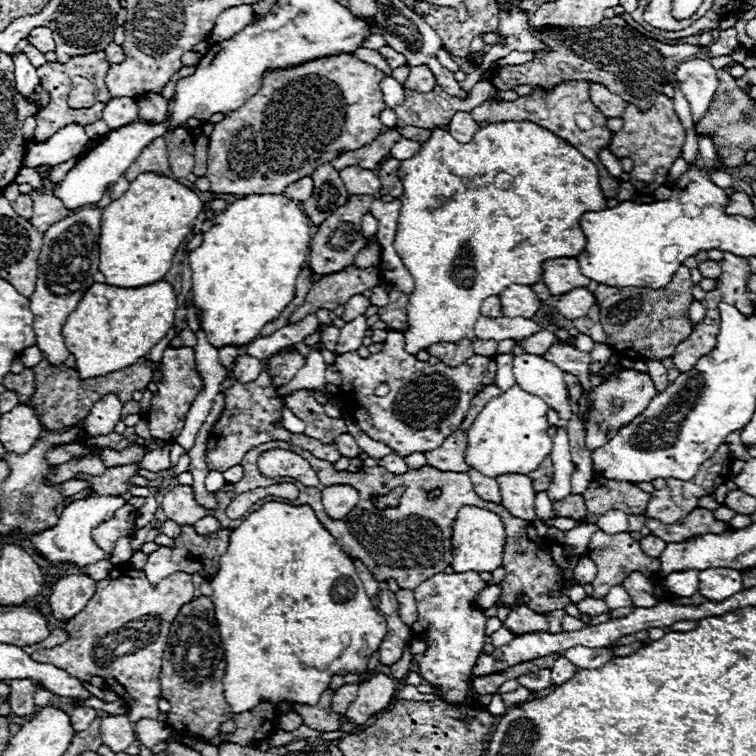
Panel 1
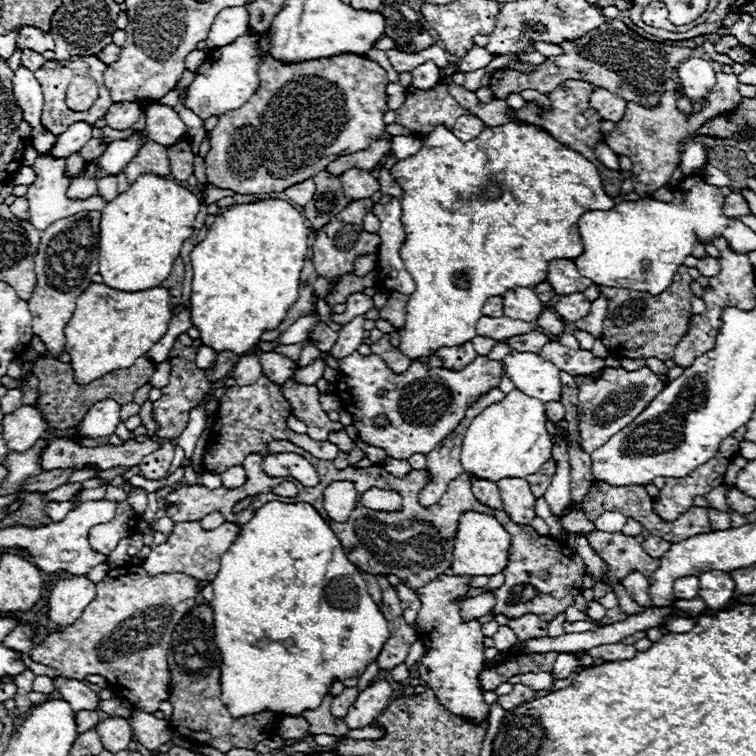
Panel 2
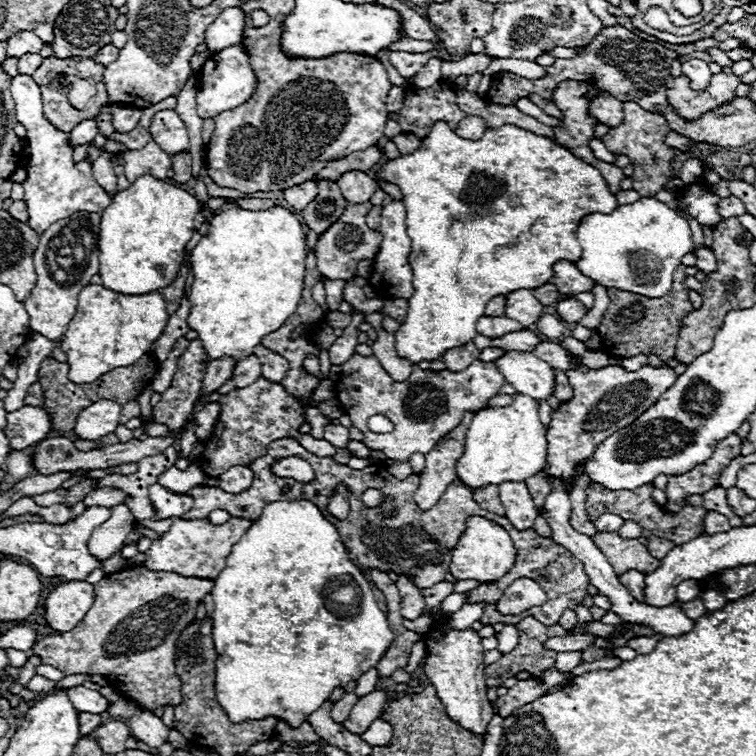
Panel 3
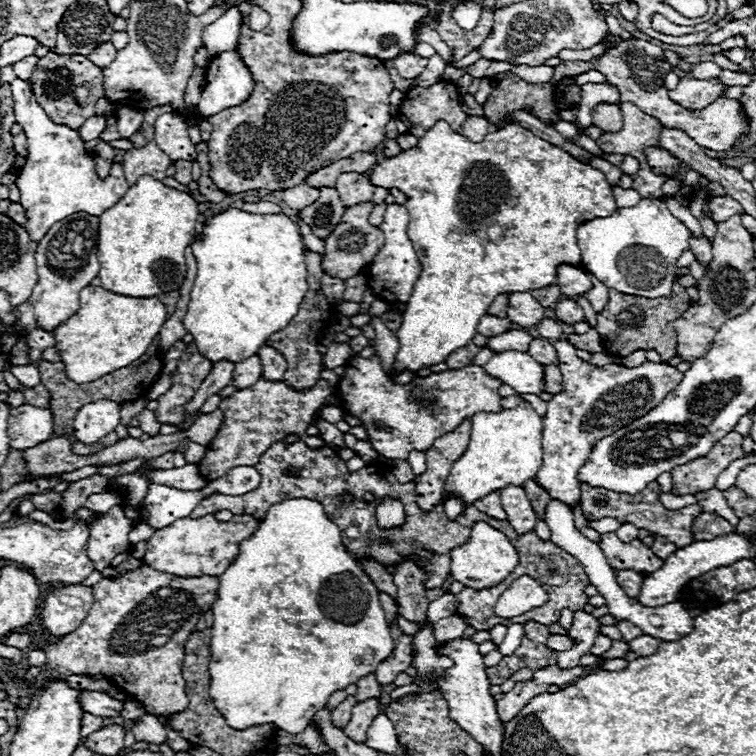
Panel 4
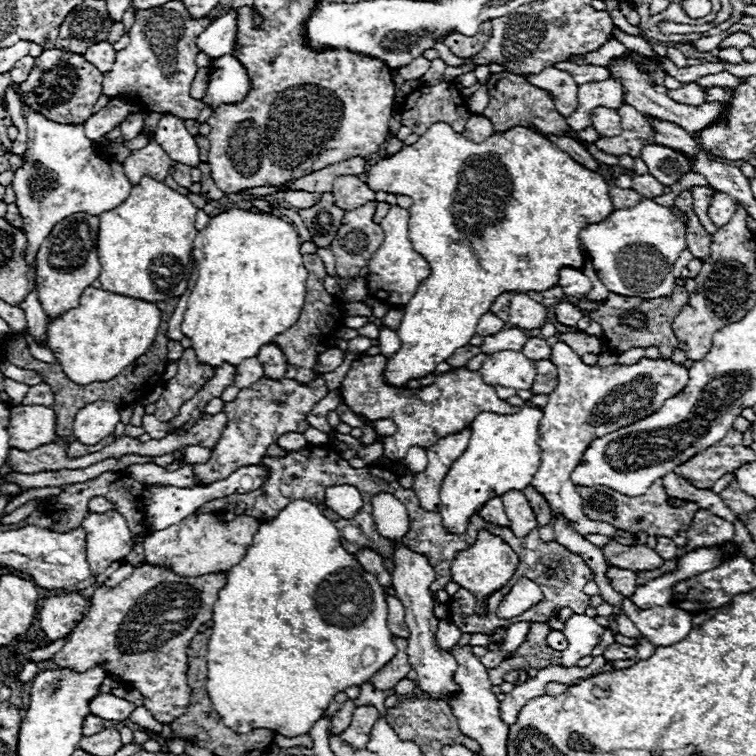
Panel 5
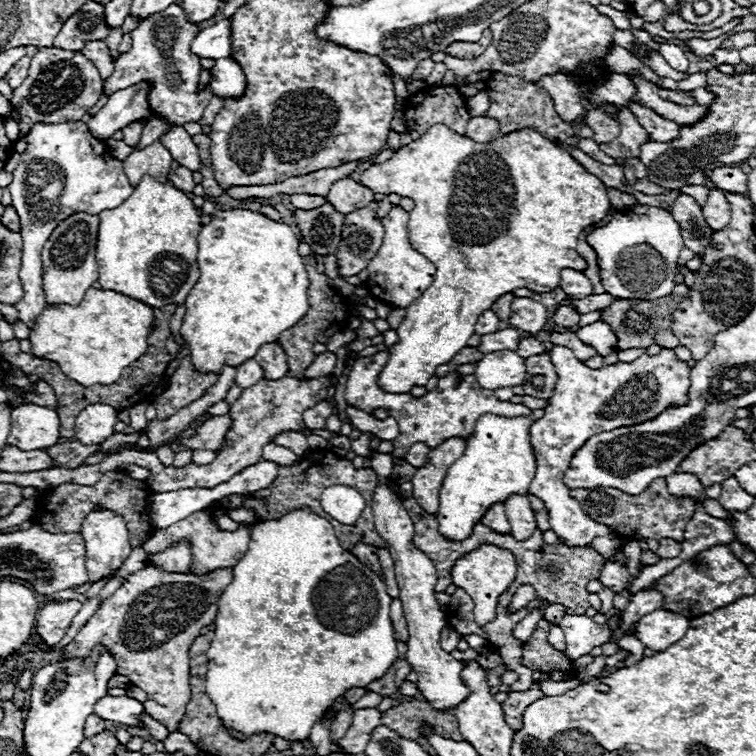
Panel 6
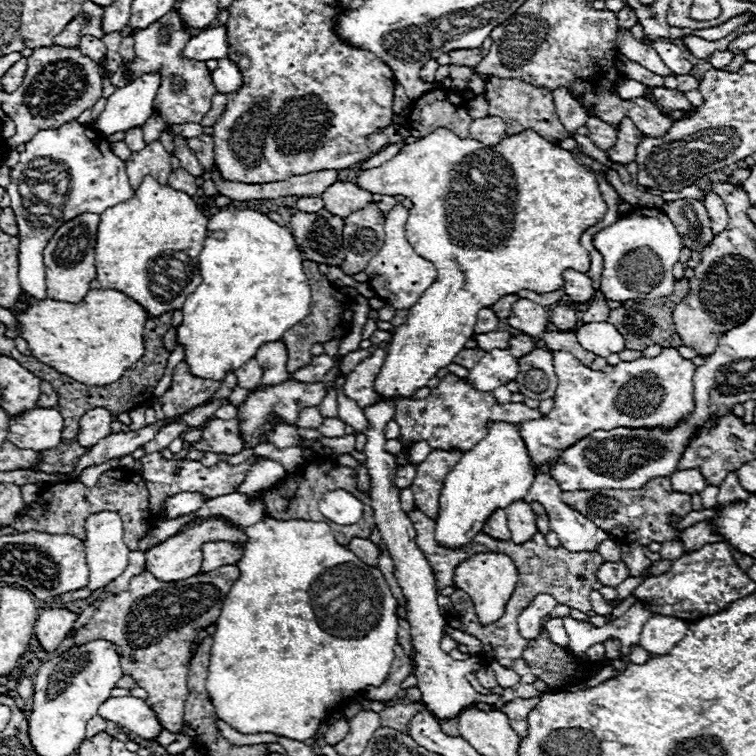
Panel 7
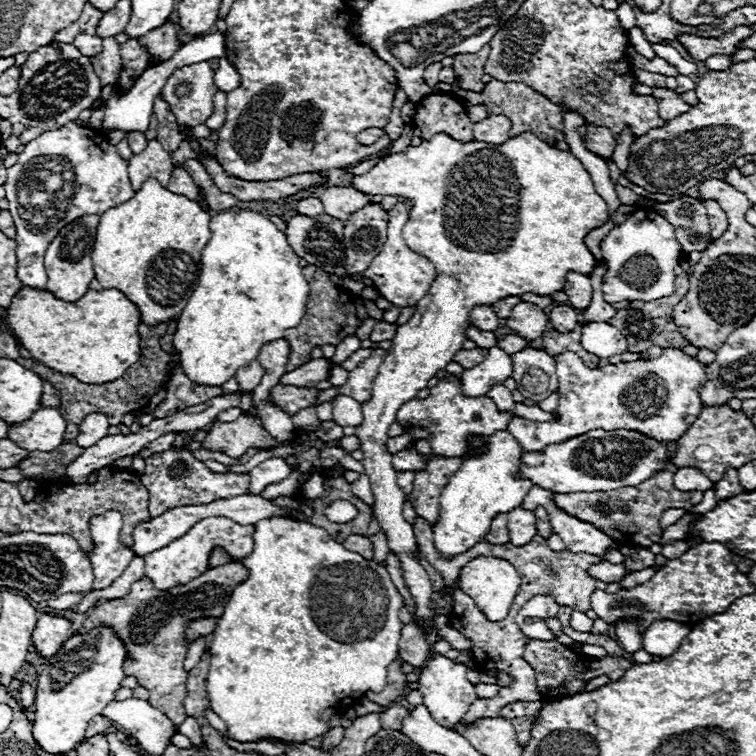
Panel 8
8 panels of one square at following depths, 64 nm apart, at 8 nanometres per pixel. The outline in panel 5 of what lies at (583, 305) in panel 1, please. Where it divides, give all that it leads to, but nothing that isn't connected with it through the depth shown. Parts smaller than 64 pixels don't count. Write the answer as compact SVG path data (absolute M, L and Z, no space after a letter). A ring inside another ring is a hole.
M560 302L556 306L556 320L564 326L576 326L576 322L582 318L582 310L570 302Z

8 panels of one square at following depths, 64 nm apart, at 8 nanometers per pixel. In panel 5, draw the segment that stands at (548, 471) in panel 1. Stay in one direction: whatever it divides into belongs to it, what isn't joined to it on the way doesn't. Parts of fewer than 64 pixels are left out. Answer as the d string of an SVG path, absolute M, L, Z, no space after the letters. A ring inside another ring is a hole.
M528 486L524 490L524 496L528 498L534 514L536 514L536 520L538 520L538 526L548 526L550 524L550 506L546 502L544 496L540 496L532 486Z

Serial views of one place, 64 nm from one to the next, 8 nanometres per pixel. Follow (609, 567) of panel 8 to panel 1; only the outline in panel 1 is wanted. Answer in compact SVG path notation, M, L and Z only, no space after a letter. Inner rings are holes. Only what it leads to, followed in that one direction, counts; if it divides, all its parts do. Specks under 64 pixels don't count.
M632 572L624 582L622 586L626 588L630 600L634 606L640 606L640 608L652 608L658 600L654 596L654 584L650 578L646 578L644 574L640 572Z

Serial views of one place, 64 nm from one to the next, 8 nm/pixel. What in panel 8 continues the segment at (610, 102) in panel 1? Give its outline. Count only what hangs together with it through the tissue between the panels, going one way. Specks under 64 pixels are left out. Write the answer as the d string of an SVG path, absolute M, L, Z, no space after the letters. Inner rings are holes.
M590 124L588 132L582 136L582 140L584 140L586 148L592 154L596 154L596 156L600 156L604 160L612 158L612 152L616 148L616 136L608 128L604 128L604 126L592 126Z

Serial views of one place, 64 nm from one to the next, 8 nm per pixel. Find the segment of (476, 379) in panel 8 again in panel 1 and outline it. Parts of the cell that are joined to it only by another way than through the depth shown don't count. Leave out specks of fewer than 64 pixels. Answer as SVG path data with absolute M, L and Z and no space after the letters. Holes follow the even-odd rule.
M520 354L512 360L512 372L522 390L540 396L550 408L560 412L562 420L570 420L568 390L564 384L564 374L558 366L536 354Z

